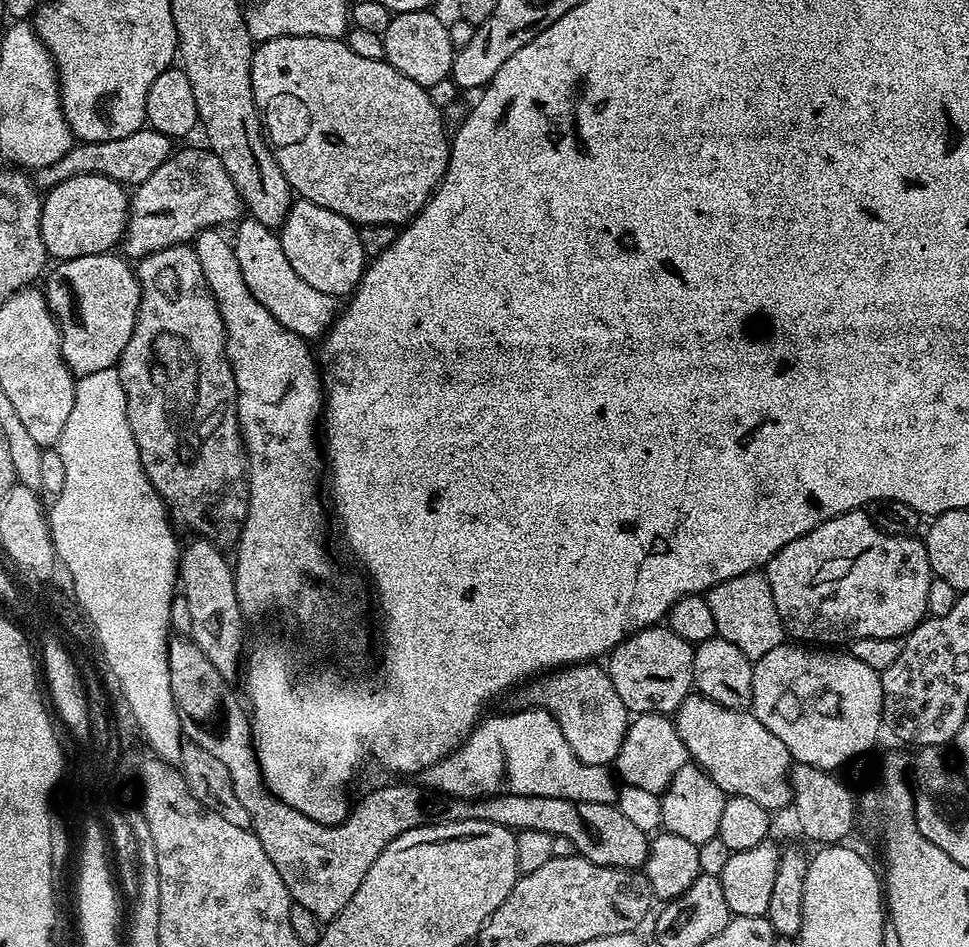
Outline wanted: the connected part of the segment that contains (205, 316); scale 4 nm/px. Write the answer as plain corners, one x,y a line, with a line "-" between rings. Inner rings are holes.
191,243
186,244
171,244
169,248
163,248
157,252
151,252
149,256
144,257
139,261
134,268
138,282
140,283
140,309
136,315
136,321
134,322
134,330
130,334
130,342
126,342
126,350
122,350
120,355
120,363
118,365
118,371
122,378
122,390
126,392
126,414
130,418
130,430
134,434
134,442
138,442
138,450
140,451
140,457
142,458
142,466
146,470
146,478
154,486
154,490
164,500
164,507
168,510
168,515
173,521
176,520
184,528
189,528
192,534
195,534
200,538
207,538
213,542
219,541
219,536
224,536
231,530
232,524
239,526
244,523
246,514
248,513
248,478
246,475
246,457
244,454
244,438
240,431
240,423
238,422
238,410
236,409
236,383
234,382
234,374
232,373
232,367
228,361
228,350
226,347
226,337
224,334
224,323
220,317
220,311
218,306
214,302
214,294
210,290
210,286
206,282
206,274
202,274
202,266
198,262
198,254
195,247

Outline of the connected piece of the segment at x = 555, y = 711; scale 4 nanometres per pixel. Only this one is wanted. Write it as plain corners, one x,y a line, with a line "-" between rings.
585,662
558,668
527,685
524,696
529,705
545,708
556,719
570,750
582,762
608,766
615,761
622,746
622,738
630,723
630,713
625,708
614,682
599,663

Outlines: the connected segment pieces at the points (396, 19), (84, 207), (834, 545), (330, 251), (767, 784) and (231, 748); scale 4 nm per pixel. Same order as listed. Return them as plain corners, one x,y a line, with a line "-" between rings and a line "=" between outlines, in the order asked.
435,11
395,14
384,31
384,59
394,70
406,74
414,82
429,89
436,82
451,77
454,49
450,42
448,24
440,21
=
78,174
47,189
40,205
40,229
49,257
61,261
112,252
123,241
129,203
125,185
98,174
=
857,510
830,518
782,546
782,550
768,561
766,575
774,594
774,606
778,606
784,631
793,641
811,642
816,646
844,646
853,640
870,638
898,640
914,631
928,616
926,597
934,577
923,539
912,534
886,532
866,513
=
297,199
278,235
290,266
294,266
294,274
298,274
302,282
310,282
314,290
337,298
348,298
355,292
364,277
366,257
357,225
352,221
342,214
334,214
334,210
326,210
326,206
=
690,694
674,713
674,723
689,757
728,796
750,798
769,814
792,802
790,769
794,763
787,746
748,710
727,708
710,698
=
173,635
168,641
168,661
170,662
170,690
174,693
174,706
178,710
180,730
185,741
192,741
206,750
226,766
233,783
235,797
242,802
246,814
250,814
251,830
262,842
262,850
266,850
270,862
274,862
274,870
282,874
282,882
286,882
286,890
292,895
295,903
306,906
310,914
314,914
321,922
333,920
337,914
354,898
358,886
362,886
362,878
366,878
366,870
374,866
374,858
398,838
398,834
406,834
406,830
422,828
425,824
433,823
434,818
442,824
450,822
494,822
498,826
506,826
522,832
545,832
553,836
570,838
574,842
577,853
598,866
611,868
643,869
648,858
649,833
638,830
617,808
615,803
599,804
598,802
578,802
553,796
523,796
505,792
498,796
482,796
465,798
463,796
433,795
427,787
416,784
384,784
373,792
368,792
360,801
351,805
351,812
342,823
322,825
312,821
305,814
294,810
294,806
286,806
264,784
260,775
260,763
256,750
252,746
252,726
245,705
232,693
233,685
224,680
214,664
202,650
193,642
191,636

